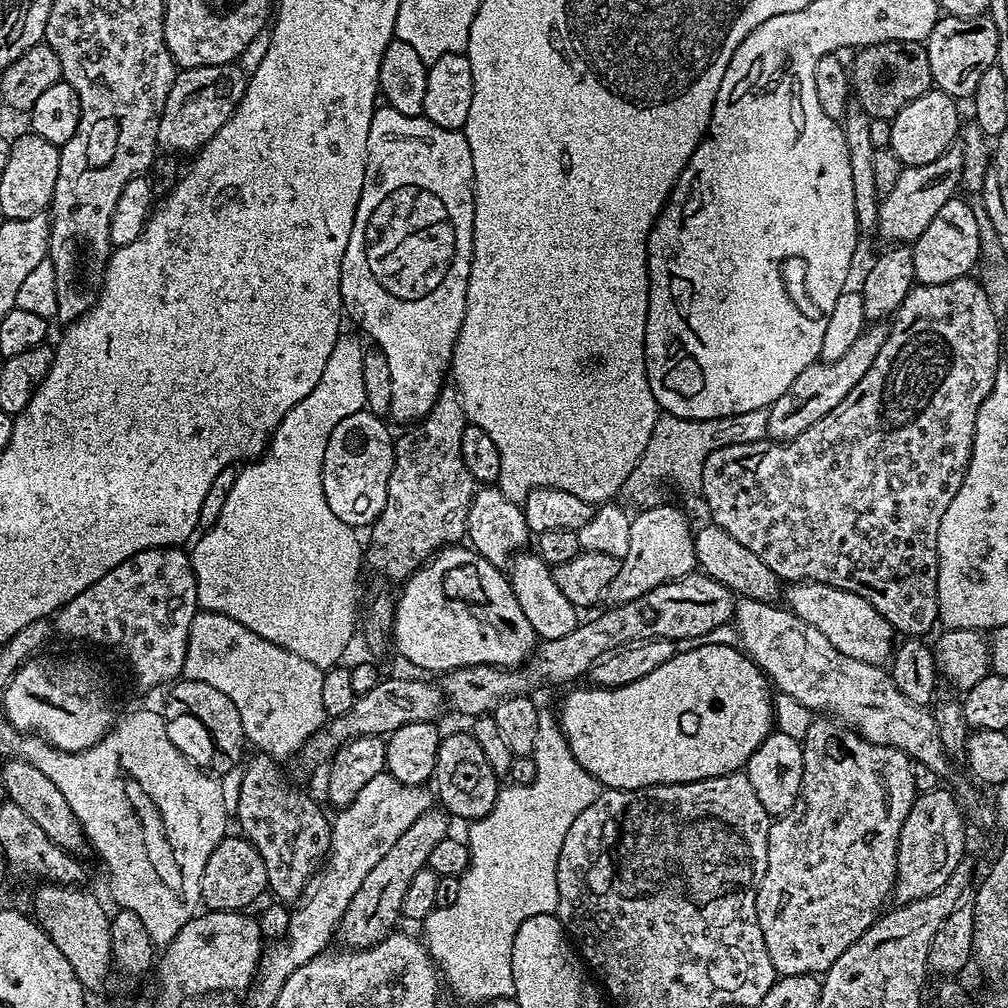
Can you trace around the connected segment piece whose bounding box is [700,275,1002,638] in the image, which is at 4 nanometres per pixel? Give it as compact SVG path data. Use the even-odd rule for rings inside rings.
M971 275L963 276L941 284L917 283L911 294L906 297L896 311L888 329L888 337L878 350L878 358L874 358L874 366L862 374L862 382L826 414L826 418L818 418L810 430L802 430L798 438L783 442L773 442L767 438L749 444L722 446L722 450L714 450L706 458L706 466L702 466L702 486L700 492L708 503L711 523L716 524L734 542L742 542L746 550L758 554L770 570L784 582L807 582L813 580L819 584L838 586L850 594L858 594L858 598L866 598L882 618L892 623L897 633L905 632L908 638L924 638L927 632L941 619L940 603L938 602L938 526L942 522L942 514L954 502L954 494L964 481L964 472L972 457L972 443L976 429L976 415L982 402L990 394L994 386L996 372L1002 366L1000 360L1000 326L990 306L990 299L980 284L979 279Z

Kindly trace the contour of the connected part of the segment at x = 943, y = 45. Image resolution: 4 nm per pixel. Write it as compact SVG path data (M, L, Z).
M943 15L924 41L927 61L933 85L941 92L950 94L953 99L969 99L978 86L978 81L986 70L997 63L997 50L1000 36L989 15L949 16Z

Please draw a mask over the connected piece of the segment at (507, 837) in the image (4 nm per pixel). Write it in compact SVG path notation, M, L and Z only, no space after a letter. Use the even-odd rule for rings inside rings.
M547 710L538 718L538 742L534 753L536 761L536 788L532 792L509 792L506 786L499 789L496 805L481 820L471 821L466 835L469 865L460 876L458 902L449 908L435 908L429 914L436 924L444 924L444 916L456 916L456 936L422 936L423 943L438 965L443 979L452 992L468 1004L487 1005L490 1000L503 1000L514 993L512 973L512 947L514 934L526 918L534 914L555 913L558 906L556 867L562 842L578 814L586 810L602 791L600 781L591 776L574 758L568 740L560 729L560 721Z

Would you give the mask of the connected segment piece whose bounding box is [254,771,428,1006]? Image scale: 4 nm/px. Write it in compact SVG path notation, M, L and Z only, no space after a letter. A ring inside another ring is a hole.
M387 771L379 772L362 790L358 790L358 798L335 813L330 824L330 851L322 865L322 870L310 877L304 887L304 895L291 909L292 917L288 923L288 934L282 942L276 942L267 949L261 959L260 970L254 981L256 1000L264 1006L271 1006L278 998L286 978L294 974L306 962L310 962L329 947L334 940L334 933L339 929L340 919L346 914L354 894L362 890L362 882L366 882L366 874L386 858L386 853L418 818L419 814L428 810L422 802L422 794L418 794L418 786L403 784ZM406 808L410 812L406 812ZM410 814L410 816L404 816Z

